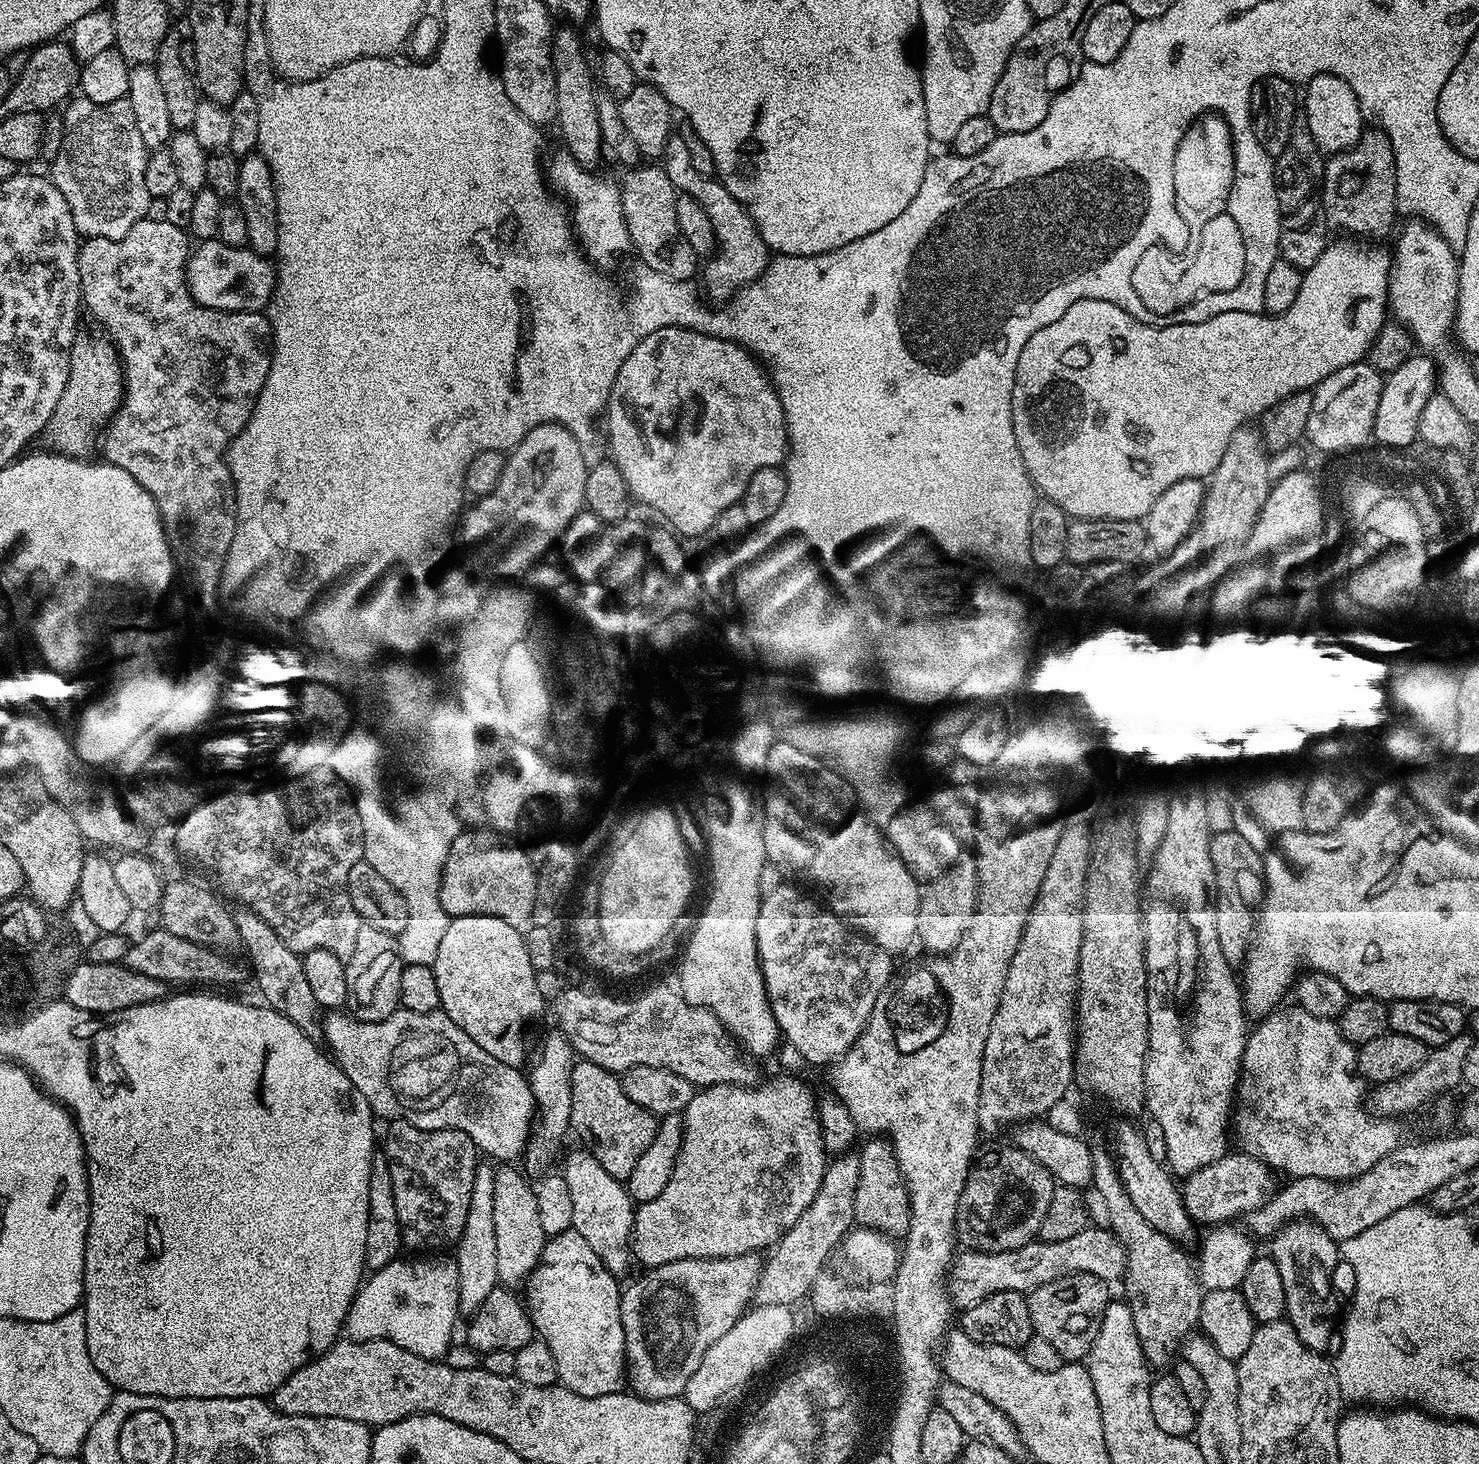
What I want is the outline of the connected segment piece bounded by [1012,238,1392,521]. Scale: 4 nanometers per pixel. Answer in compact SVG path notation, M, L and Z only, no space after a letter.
M1340 238L1337 242L1329 243L1328 248L1322 254L1322 258L1318 258L1318 262L1314 262L1314 266L1310 266L1303 273L1301 278L1301 289L1298 290L1298 296L1294 299L1294 304L1290 306L1284 313L1276 315L1261 314L1258 312L1227 312L1226 314L1214 314L1214 318L1203 320L1197 324L1167 324L1161 328L1156 324L1147 324L1138 318L1134 318L1130 314L1126 314L1126 310L1122 310L1118 306L1114 306L1114 302L1102 302L1101 300L1079 300L1074 302L1074 306L1070 306L1070 310L1066 310L1066 314L1062 314L1062 318L1058 318L1058 322L1050 322L1050 326L1042 326L1042 330L1038 330L1033 336L1024 341L1022 346L1022 354L1018 358L1018 366L1016 367L1016 377L1014 378L1014 390L1012 391L1012 421L1014 422L1014 438L1018 450L1022 450L1022 462L1026 462L1026 470L1030 474L1032 483L1036 486L1036 491L1045 500L1052 500L1058 506L1062 506L1062 510L1067 512L1069 517L1077 520L1138 520L1143 521L1144 515L1150 510L1150 506L1154 506L1154 501L1160 497L1169 486L1174 486L1174 482L1182 482L1182 478L1198 478L1204 480L1212 475L1212 471L1218 466L1218 462L1222 462L1222 454L1226 454L1226 446L1230 446L1230 438L1234 438L1234 430L1245 427L1246 422L1255 421L1257 418L1264 415L1268 409L1274 407L1278 402L1282 402L1282 398L1286 398L1295 392L1306 392L1315 389L1317 384L1321 384L1327 376L1334 374L1334 370L1342 370L1342 366L1350 366L1351 364L1361 363L1369 355L1369 348L1376 335L1379 334L1380 328L1386 323L1386 317L1389 315L1390 309L1388 306L1388 278L1392 275L1392 253L1386 247L1371 248L1371 243L1357 242L1352 238Z

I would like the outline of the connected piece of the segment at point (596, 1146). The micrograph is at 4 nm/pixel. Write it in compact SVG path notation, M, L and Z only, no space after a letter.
M583 1058L577 1059L572 1065L570 1094L570 1128L574 1136L576 1132L577 1138L584 1143L581 1145L594 1158L598 1158L606 1174L618 1181L627 1181L630 1170L634 1170L646 1146L654 1142L657 1117L626 1098L624 1085L617 1073L607 1072L602 1066Z

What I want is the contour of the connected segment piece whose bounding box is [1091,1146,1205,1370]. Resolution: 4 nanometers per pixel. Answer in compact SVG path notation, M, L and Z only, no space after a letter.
M1098 1146L1093 1147L1092 1161L1094 1174L1091 1187L1096 1188L1097 1194L1104 1199L1107 1227L1120 1239L1126 1254L1122 1285L1128 1295L1126 1303L1134 1318L1134 1330L1138 1330L1142 1354L1149 1369L1167 1369L1164 1367L1177 1359L1186 1337L1200 1322L1205 1289L1200 1286L1197 1265L1188 1261L1187 1254L1180 1249L1183 1247L1177 1241L1154 1230L1154 1226L1142 1218L1138 1206L1134 1206L1126 1194L1111 1151L1103 1152Z

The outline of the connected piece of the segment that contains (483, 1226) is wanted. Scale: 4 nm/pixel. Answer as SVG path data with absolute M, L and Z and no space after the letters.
M488 1162L477 1163L474 1174L474 1190L470 1194L470 1210L466 1210L466 1226L454 1245L454 1259L458 1266L458 1298L460 1316L471 1318L486 1294L500 1284L498 1278L498 1246L494 1239L494 1178L496 1168Z

